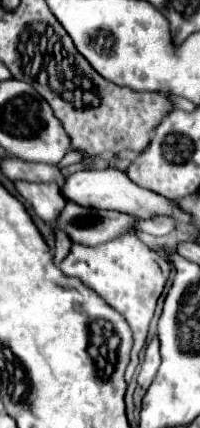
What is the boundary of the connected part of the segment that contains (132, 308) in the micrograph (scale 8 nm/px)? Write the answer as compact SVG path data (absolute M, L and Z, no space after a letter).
M125 235L95 247L73 243L69 255L59 263L59 269L69 277L81 279L89 289L97 291L115 311L119 311L127 319L129 327L133 329L133 341L135 341L131 349L131 363L125 371L125 381L129 381L139 363L137 355L147 339L147 331L155 313L157 299L167 283L169 269L171 269L169 263L161 259L159 253L149 249L143 241L139 241L135 235Z

